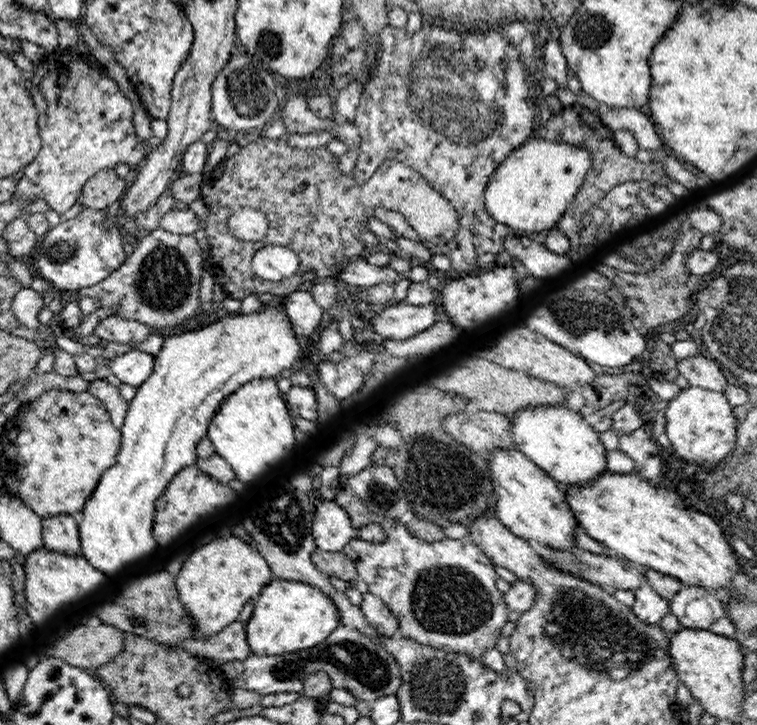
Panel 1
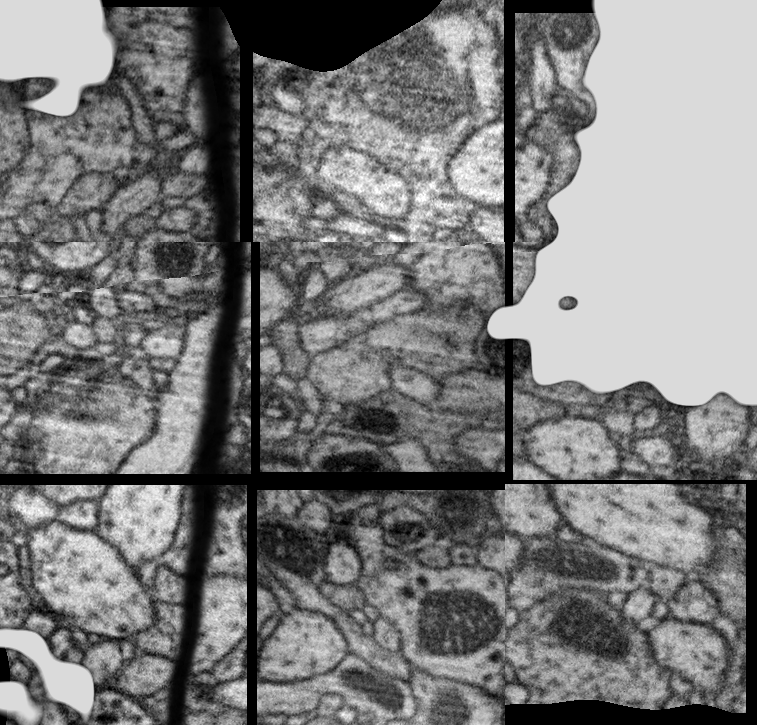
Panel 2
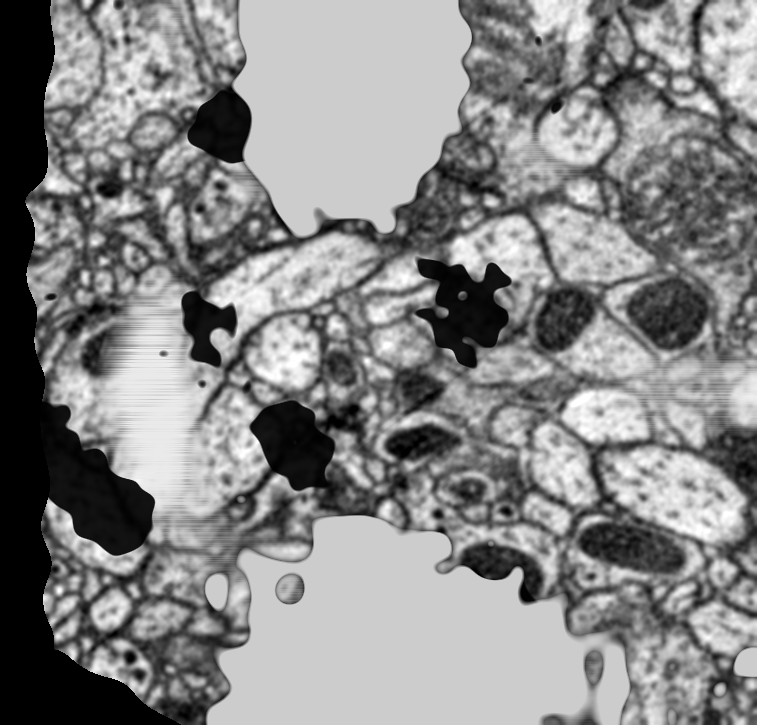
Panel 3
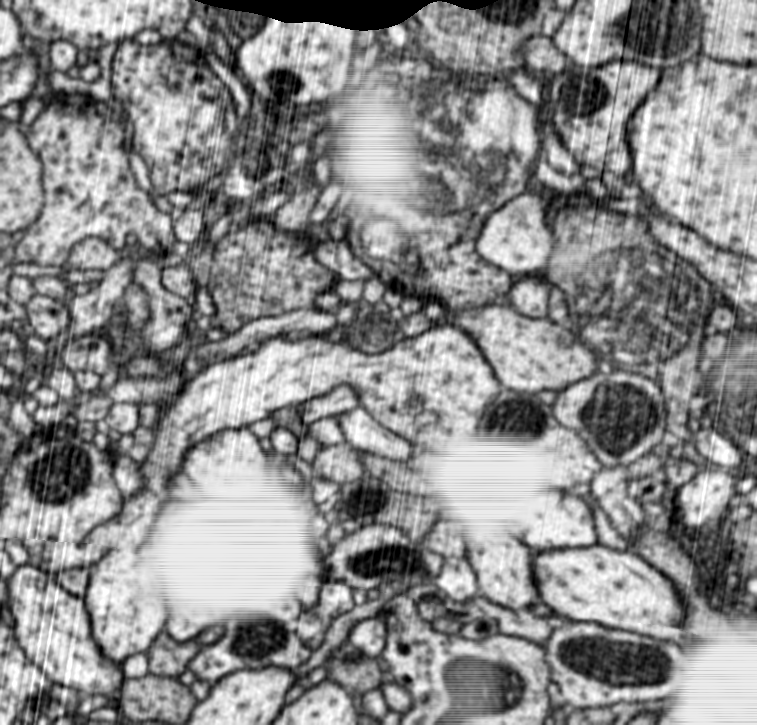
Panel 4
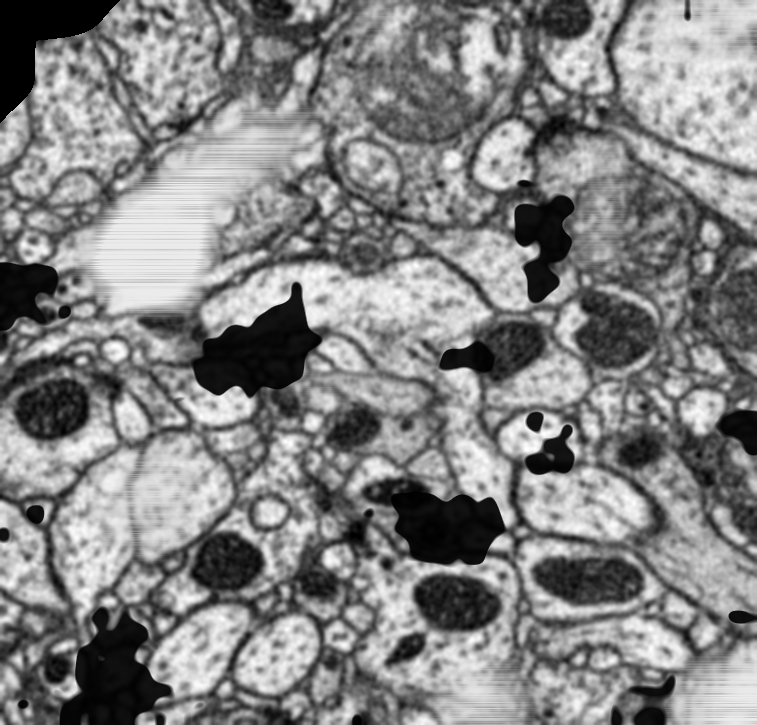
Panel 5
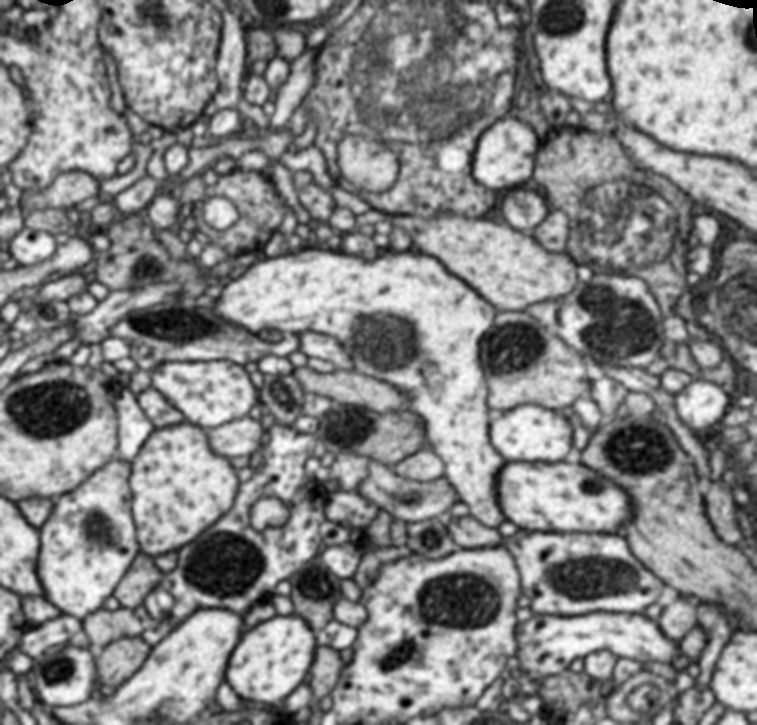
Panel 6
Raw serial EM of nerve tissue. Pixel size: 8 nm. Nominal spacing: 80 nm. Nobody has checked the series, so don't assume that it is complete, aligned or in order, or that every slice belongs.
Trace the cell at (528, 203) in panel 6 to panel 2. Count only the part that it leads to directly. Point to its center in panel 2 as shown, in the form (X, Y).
(493, 228)

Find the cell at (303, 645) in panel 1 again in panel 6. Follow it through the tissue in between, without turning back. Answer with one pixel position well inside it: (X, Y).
(270, 661)

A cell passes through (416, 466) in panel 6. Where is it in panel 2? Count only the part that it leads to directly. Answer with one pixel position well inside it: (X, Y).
(485, 448)

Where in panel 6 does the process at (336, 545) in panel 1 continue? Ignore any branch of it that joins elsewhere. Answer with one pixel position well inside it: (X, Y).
(342, 560)

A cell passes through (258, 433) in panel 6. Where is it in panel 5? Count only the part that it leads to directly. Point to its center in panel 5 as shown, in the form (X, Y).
(239, 438)

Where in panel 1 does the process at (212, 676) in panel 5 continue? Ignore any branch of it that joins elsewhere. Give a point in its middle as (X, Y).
(216, 579)

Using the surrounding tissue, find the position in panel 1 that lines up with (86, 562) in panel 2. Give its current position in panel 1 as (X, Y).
(70, 587)

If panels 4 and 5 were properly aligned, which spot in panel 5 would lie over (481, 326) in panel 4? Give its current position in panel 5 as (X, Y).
(473, 251)

